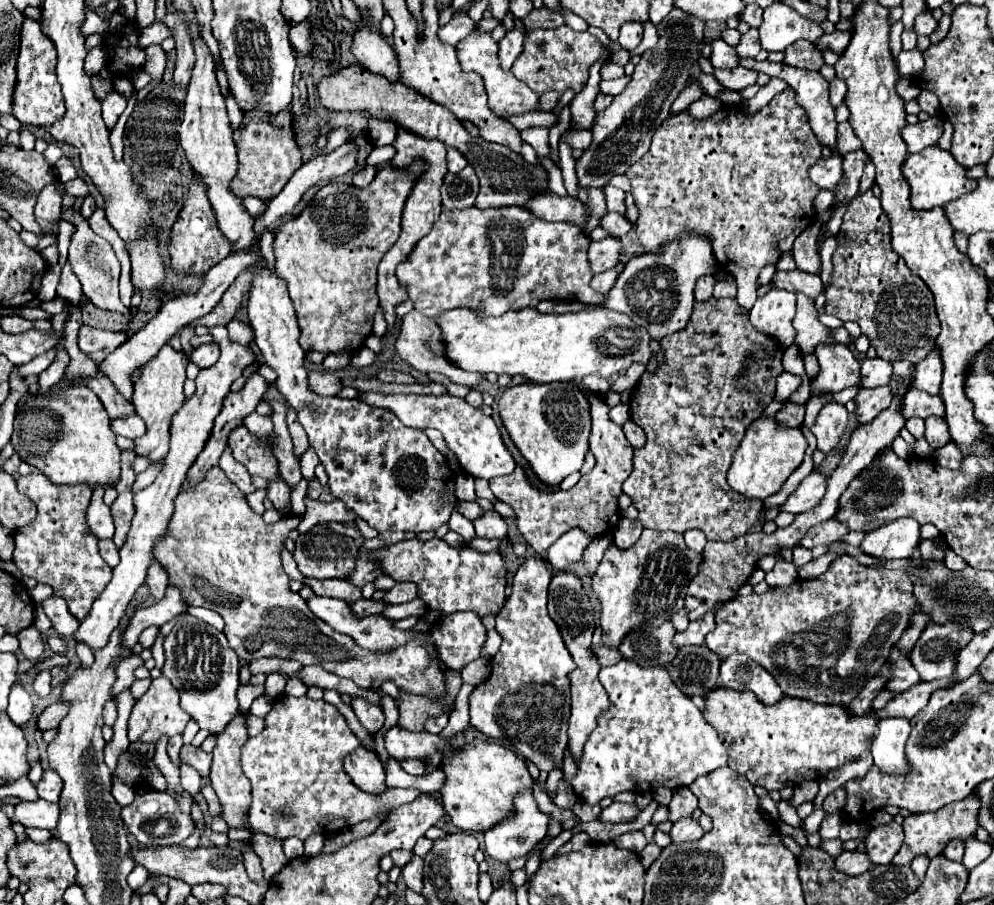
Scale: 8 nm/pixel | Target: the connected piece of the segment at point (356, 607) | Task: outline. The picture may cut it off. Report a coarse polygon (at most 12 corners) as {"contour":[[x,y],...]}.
{"contour":[[356,600],[350,608],[356,616],[382,612],[386,604],[374,600]]}

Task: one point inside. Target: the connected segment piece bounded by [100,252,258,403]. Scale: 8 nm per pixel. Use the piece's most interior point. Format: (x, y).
(142, 347)

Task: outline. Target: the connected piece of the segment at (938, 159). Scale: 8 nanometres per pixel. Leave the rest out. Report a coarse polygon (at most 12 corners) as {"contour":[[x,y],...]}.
{"contour":[[910,154],[902,174],[914,210],[932,210],[976,188],[952,154]]}

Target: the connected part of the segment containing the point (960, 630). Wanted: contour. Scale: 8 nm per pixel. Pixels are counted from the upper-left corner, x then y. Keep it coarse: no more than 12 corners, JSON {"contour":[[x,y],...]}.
{"contour":[[932,624],[912,648],[922,682],[950,678],[972,630]]}

